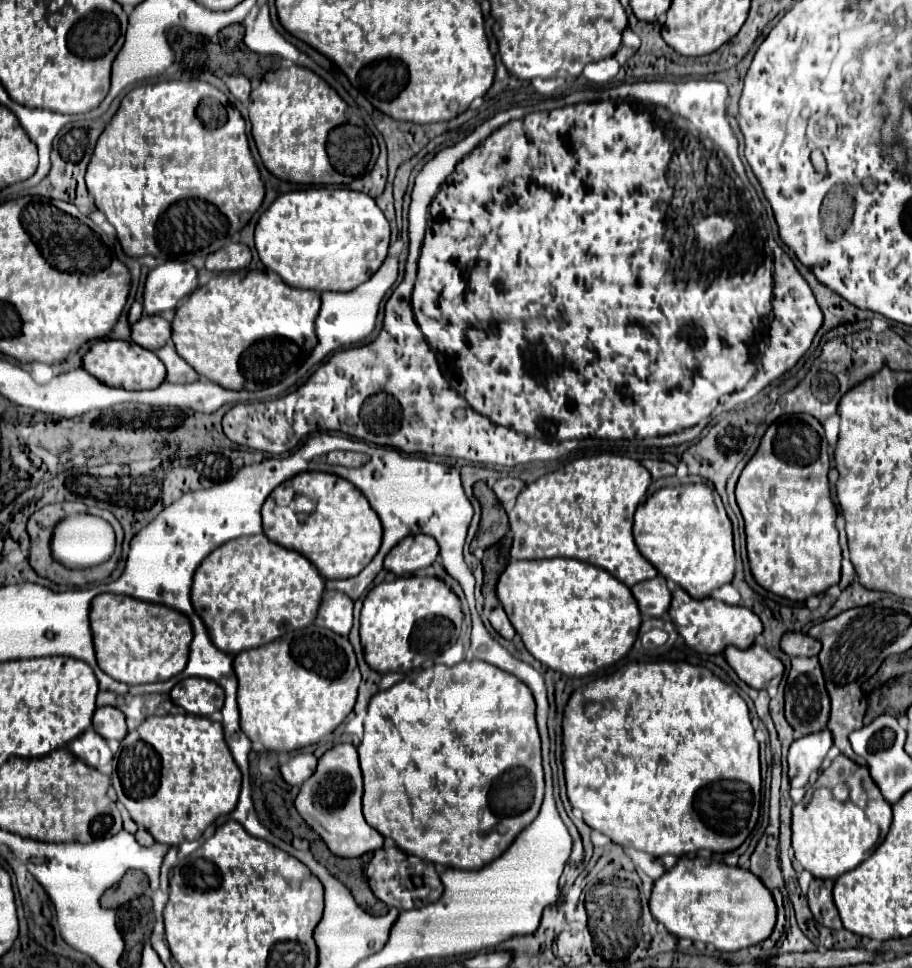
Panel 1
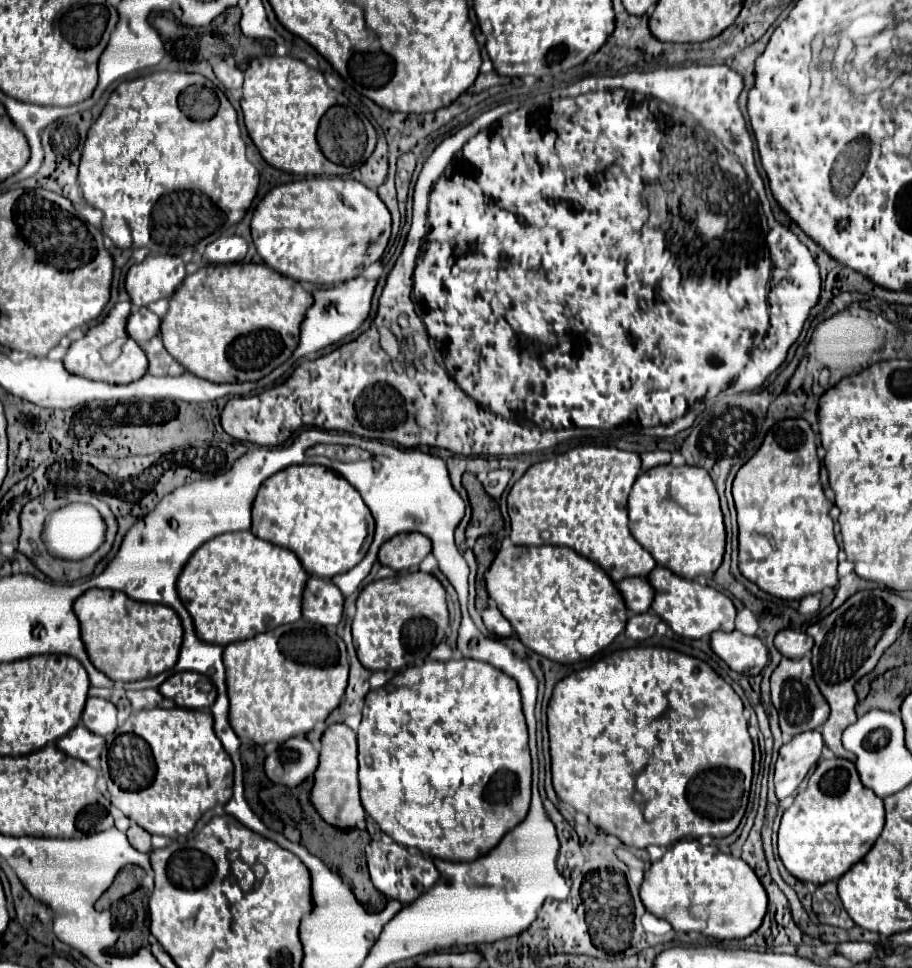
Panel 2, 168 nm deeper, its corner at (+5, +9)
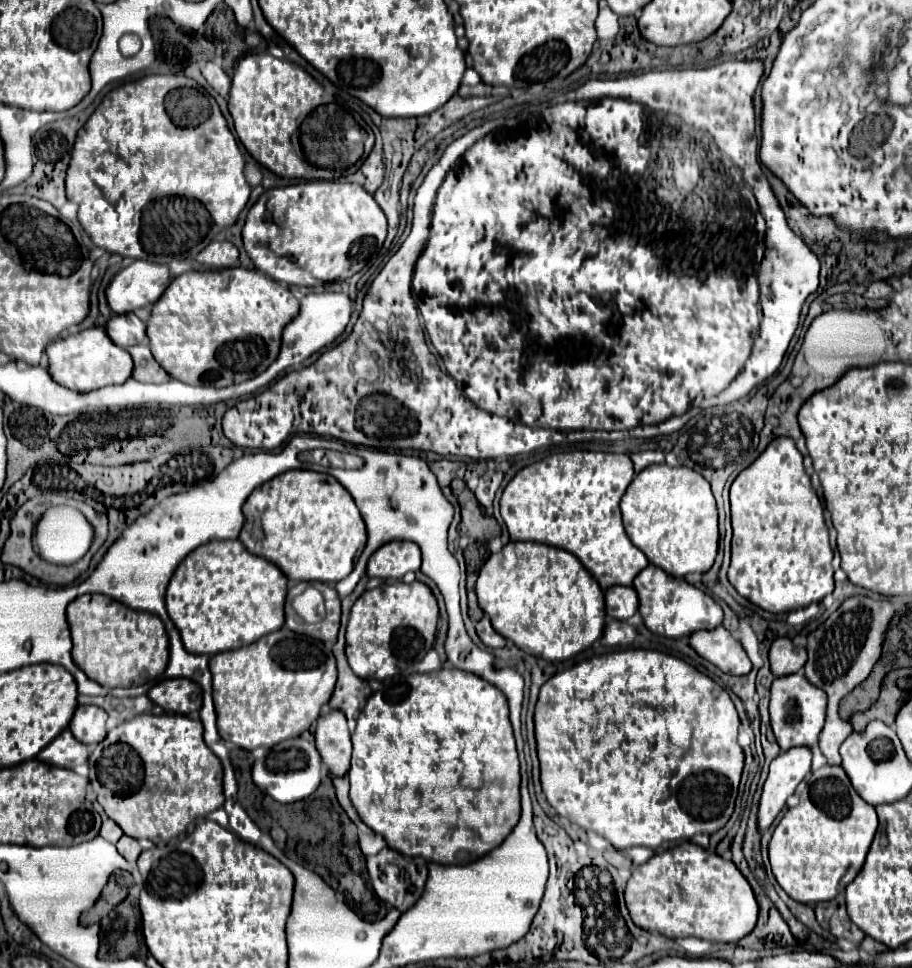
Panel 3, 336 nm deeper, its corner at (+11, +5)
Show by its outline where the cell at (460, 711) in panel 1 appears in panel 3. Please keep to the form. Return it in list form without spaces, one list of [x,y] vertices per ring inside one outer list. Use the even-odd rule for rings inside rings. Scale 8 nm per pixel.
[[[441,668],[427,674],[407,674],[405,678],[397,674],[383,680],[381,690],[377,690],[361,710],[351,740],[351,802],[361,820],[373,832],[381,834],[389,848],[405,856],[421,856],[437,864],[469,864],[497,848],[519,822],[520,763],[507,698],[499,688],[477,674]]]

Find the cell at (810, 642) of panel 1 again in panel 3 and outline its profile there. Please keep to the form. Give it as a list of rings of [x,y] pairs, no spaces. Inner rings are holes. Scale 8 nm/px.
[[[777,638],[773,640],[769,648],[769,662],[771,662],[771,672],[777,676],[793,674],[803,668],[807,660],[807,652],[801,646],[795,646],[791,638]]]

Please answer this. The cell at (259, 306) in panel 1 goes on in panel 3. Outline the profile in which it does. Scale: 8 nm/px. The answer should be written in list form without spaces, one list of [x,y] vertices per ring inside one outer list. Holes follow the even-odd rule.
[[[241,266],[225,270],[193,270],[181,274],[169,284],[169,292],[153,306],[147,320],[147,336],[151,354],[169,372],[169,376],[193,384],[193,386],[215,386],[225,388],[259,376],[279,356],[283,328],[299,314],[299,300],[289,288],[271,280],[269,276],[247,270]]]

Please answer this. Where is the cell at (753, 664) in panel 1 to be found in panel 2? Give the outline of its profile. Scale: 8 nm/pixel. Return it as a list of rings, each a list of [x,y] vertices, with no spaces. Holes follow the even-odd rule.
[[[739,630],[713,632],[713,652],[735,672],[757,676],[769,662],[769,652],[757,636],[745,636]]]

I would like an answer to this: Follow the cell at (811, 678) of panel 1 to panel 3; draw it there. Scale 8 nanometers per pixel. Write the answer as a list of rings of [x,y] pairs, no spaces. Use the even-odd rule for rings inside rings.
[[[803,674],[777,676],[771,684],[769,712],[771,712],[771,726],[781,750],[789,750],[793,746],[813,746],[825,724],[827,696],[821,688],[809,684]]]

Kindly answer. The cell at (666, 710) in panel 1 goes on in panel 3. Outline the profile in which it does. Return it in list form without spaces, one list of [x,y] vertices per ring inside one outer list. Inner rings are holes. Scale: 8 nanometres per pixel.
[[[625,649],[625,652],[613,652],[607,656],[591,658],[575,668],[569,668],[561,674],[555,674],[547,680],[539,692],[539,700],[535,706],[535,738],[537,738],[537,754],[541,762],[541,784],[547,796],[547,802],[557,810],[559,816],[565,816],[569,822],[579,824],[585,830],[593,830],[605,836],[617,850],[629,850],[633,846],[657,848],[669,840],[693,838],[695,834],[715,834],[721,830],[733,814],[737,788],[743,772],[745,754],[737,742],[739,718],[737,710],[729,698],[729,694],[715,684],[705,674],[697,672],[693,666],[683,662],[681,658],[657,652],[657,650]]]

